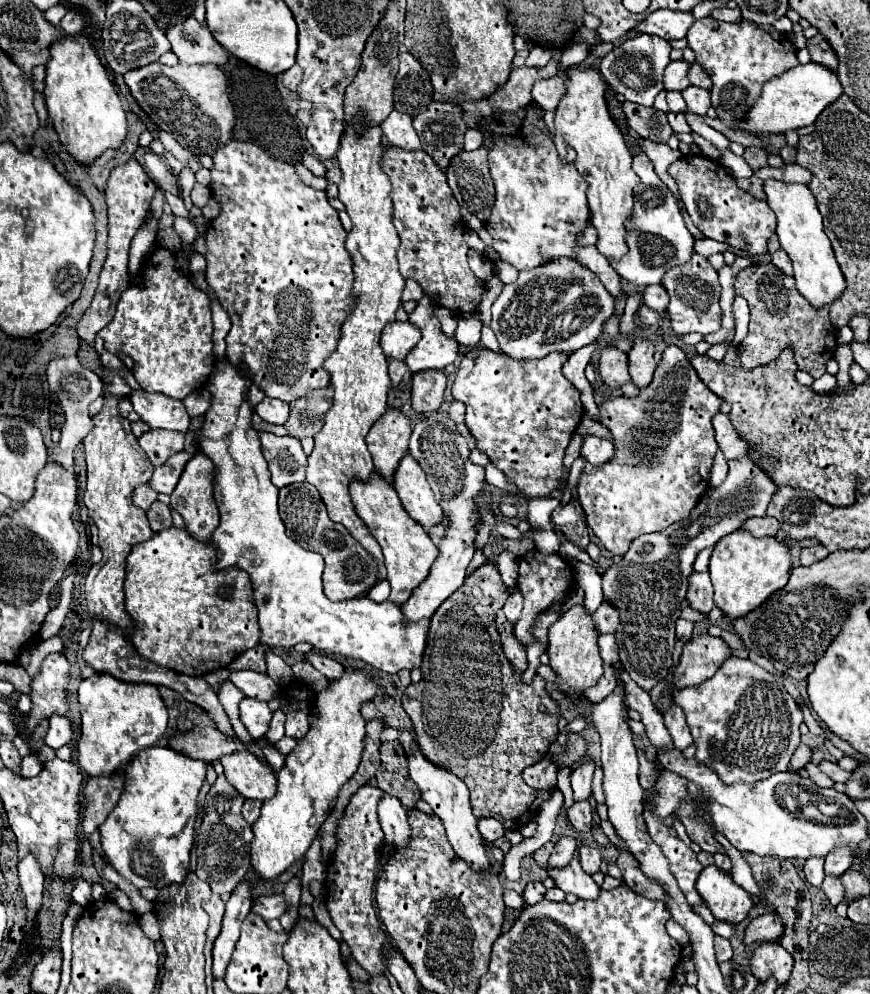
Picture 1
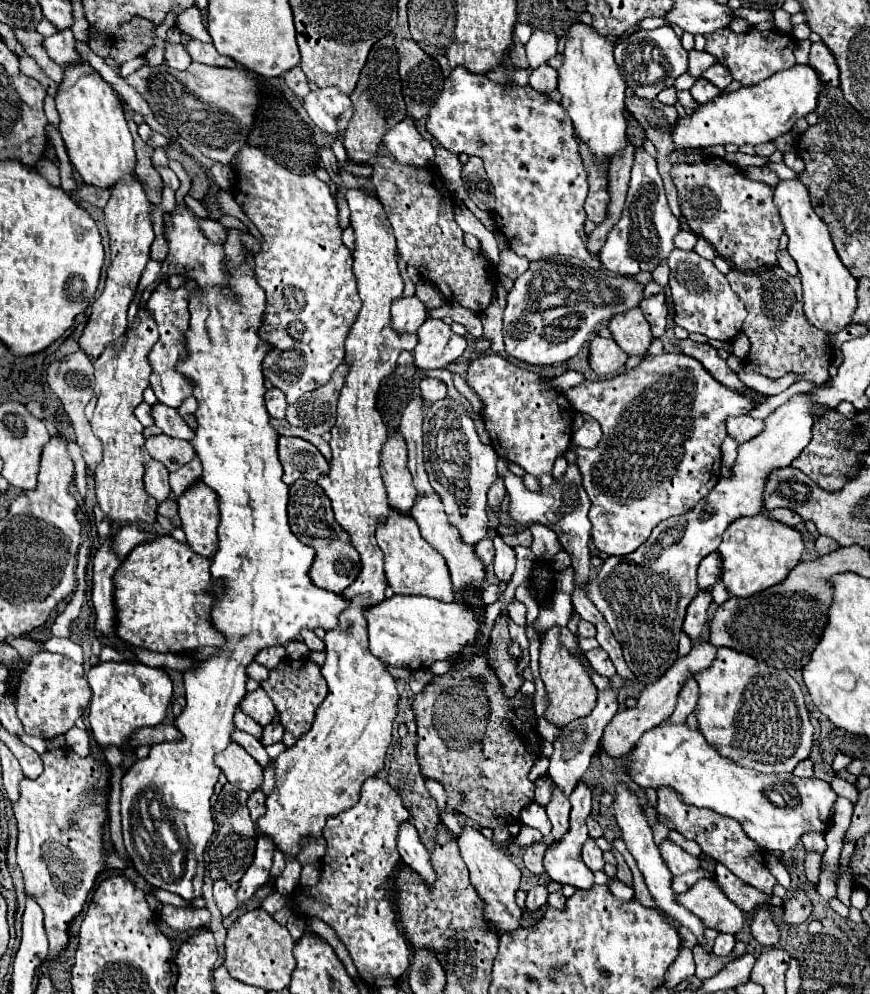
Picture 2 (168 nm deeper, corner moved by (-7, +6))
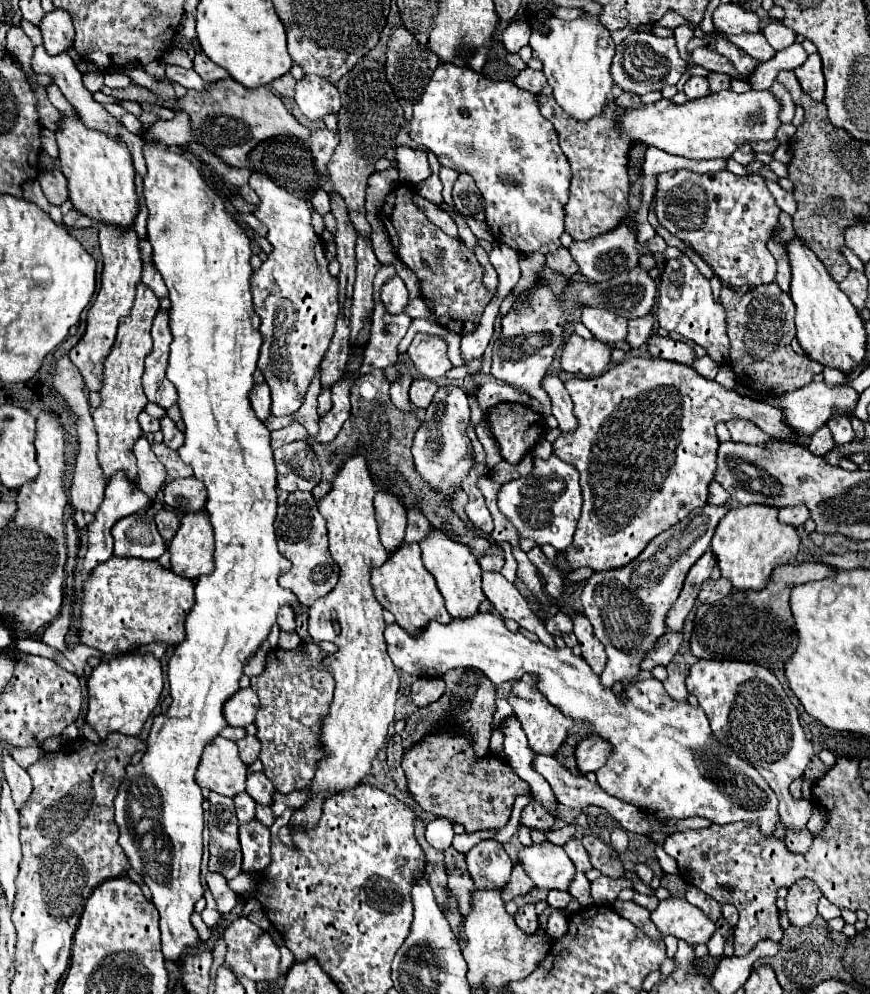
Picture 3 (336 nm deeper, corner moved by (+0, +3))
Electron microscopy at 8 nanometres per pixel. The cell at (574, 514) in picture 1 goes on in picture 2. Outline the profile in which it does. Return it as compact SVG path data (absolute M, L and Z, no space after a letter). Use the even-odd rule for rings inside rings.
M500 458L498 460L498 472L504 474L504 484L506 484L506 492L510 498L510 508L508 514L516 524L522 526L532 526L532 524L542 524L550 530L554 530L558 534L558 540L562 544L562 548L570 554L572 558L572 568L574 568L574 592L572 592L572 606L574 610L580 614L582 620L588 620L596 626L596 640L600 644L600 648L604 648L610 656L610 660L616 666L616 672L626 678L626 686L628 688L636 688L638 682L634 682L634 676L630 674L630 668L626 666L624 658L622 658L622 650L616 642L616 638L612 636L610 628L606 626L606 620L602 618L602 614L598 614L596 606L592 604L592 600L586 594L586 580L588 580L588 566L590 566L590 520L588 520L588 510L590 510L590 498L586 494L586 490L582 488L582 474L578 470L576 464L568 464L566 474L560 480L554 480L550 486L540 486L538 492L532 492L526 488L526 484L522 482L522 478L514 476L508 466L506 460Z

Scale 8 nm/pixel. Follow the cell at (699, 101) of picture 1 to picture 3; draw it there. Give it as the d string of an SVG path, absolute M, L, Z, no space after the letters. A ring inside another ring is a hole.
M691 77L685 87L683 87L687 99L701 99L705 95L709 95L709 85L707 85L707 79L705 77Z

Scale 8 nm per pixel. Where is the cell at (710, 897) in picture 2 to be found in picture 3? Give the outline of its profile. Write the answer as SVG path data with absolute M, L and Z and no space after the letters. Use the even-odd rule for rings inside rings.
M679 897L659 901L651 919L663 935L675 935L677 939L685 939L689 945L707 943L717 931L717 925L699 907Z

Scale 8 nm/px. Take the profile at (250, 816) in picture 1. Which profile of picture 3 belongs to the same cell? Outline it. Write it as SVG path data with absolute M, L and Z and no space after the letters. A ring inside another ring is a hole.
M239 793L235 797L235 807L237 807L237 819L241 825L255 819L255 801L247 793Z

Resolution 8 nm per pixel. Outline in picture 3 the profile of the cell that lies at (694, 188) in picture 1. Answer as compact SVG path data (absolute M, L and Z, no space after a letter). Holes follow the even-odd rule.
M727 169L717 173L693 173L693 171L669 171L661 173L657 177L657 219L663 227L667 227L673 235L677 235L681 241L691 245L715 271L715 275L727 283L729 287L741 287L741 285L761 285L771 283L775 279L775 259L767 249L767 241L773 233L773 227L779 221L781 209L775 203L775 197L765 185L765 179L761 175L745 175L739 177Z

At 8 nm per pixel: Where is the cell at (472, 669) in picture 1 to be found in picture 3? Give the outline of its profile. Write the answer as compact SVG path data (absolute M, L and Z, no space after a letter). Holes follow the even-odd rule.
M437 731L437 733L427 735L423 741L415 743L403 755L403 771L407 775L409 793L421 805L423 811L433 813L437 817L445 817L453 823L461 823L467 829L467 833L505 827L511 817L511 807L515 803L515 797L529 793L529 785L515 775L515 771L511 769L511 765L507 765L505 759L501 759L493 753L487 753L485 757L479 759L475 755L475 749L471 745L471 737L467 737L467 733Z

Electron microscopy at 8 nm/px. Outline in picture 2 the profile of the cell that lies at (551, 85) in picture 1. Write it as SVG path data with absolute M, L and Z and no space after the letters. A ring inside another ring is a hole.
M546 64L534 68L532 74L530 74L530 86L534 90L538 90L538 92L544 92L544 94L556 90L556 86L558 86L558 74L556 74L556 70L550 68L550 66L546 66Z

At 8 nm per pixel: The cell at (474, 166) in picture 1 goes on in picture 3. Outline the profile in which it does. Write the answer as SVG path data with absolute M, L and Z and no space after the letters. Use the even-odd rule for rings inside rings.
M461 173L453 187L453 203L459 213L465 217L475 217L477 221L485 219L485 205L483 197L469 173Z

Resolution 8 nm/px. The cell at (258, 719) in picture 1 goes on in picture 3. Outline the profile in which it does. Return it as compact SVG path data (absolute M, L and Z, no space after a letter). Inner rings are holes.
M239 689L225 703L225 717L233 727L247 727L255 721L255 713L259 711L259 699L251 689Z

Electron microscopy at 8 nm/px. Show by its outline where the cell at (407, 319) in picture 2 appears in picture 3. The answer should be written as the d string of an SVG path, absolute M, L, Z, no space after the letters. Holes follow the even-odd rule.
M393 277L391 281L387 281L381 287L381 303L385 305L387 313L391 313L391 315L405 311L407 303L409 303L409 293L407 293L405 283L399 277Z

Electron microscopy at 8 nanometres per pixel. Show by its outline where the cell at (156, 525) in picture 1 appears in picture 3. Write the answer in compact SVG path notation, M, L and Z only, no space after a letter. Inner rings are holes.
M161 509L155 515L155 523L157 523L157 529L165 541L171 541L175 531L179 529L179 517L171 509Z

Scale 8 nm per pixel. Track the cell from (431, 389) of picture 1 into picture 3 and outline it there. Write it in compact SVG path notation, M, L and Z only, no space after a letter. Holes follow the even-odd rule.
M415 379L411 383L411 391L409 391L409 397L411 397L411 403L415 407L421 407L421 409L427 409L429 403L433 401L433 395L437 393L437 385L429 379Z

